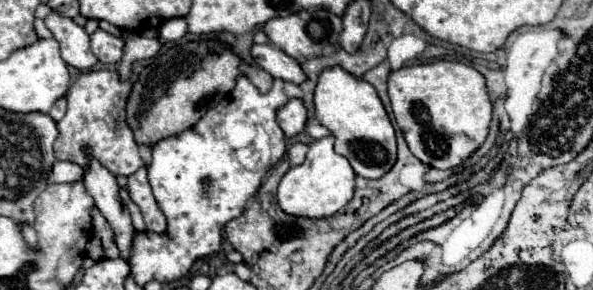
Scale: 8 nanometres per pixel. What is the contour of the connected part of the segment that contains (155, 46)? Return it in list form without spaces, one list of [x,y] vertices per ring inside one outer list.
[[[133,37],[125,41],[125,59],[121,59],[121,67],[119,67],[119,75],[121,79],[125,79],[125,65],[131,65],[133,61],[139,59],[149,59],[153,57],[161,47],[161,39],[159,37]]]

